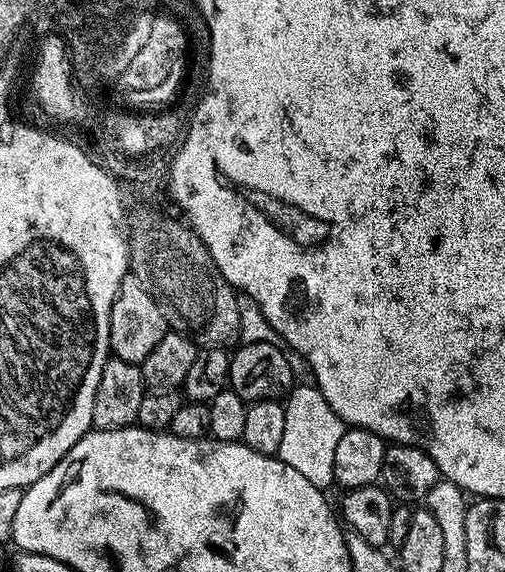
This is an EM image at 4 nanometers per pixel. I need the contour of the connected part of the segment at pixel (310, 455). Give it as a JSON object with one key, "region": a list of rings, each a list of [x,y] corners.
{"region":[[[316,385],[310,387],[295,386],[290,394],[285,396],[284,406],[284,438],[280,441],[277,458],[284,461],[284,465],[292,465],[303,477],[308,477],[312,485],[323,489],[333,488],[334,465],[336,463],[336,445],[346,430],[340,416],[324,401],[324,393]]]}

